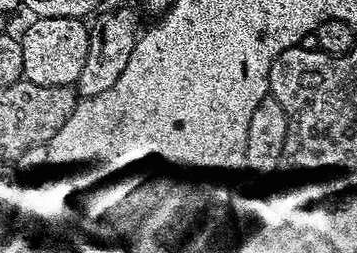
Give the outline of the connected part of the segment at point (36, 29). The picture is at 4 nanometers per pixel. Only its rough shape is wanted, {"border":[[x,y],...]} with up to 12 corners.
{"border":[[35,17],[23,77],[75,85],[91,42],[78,17]]}

